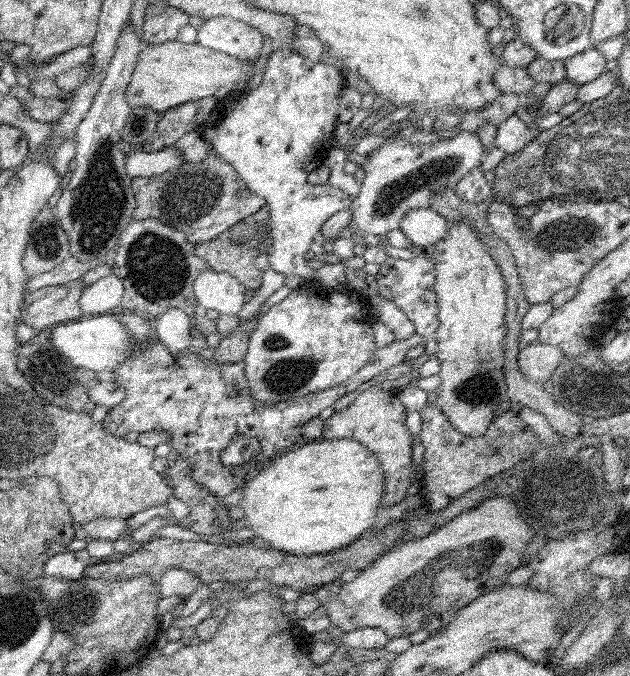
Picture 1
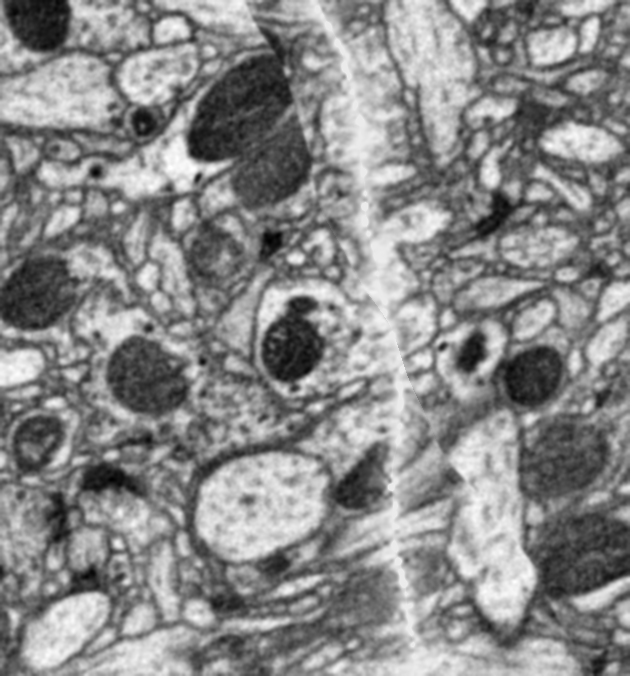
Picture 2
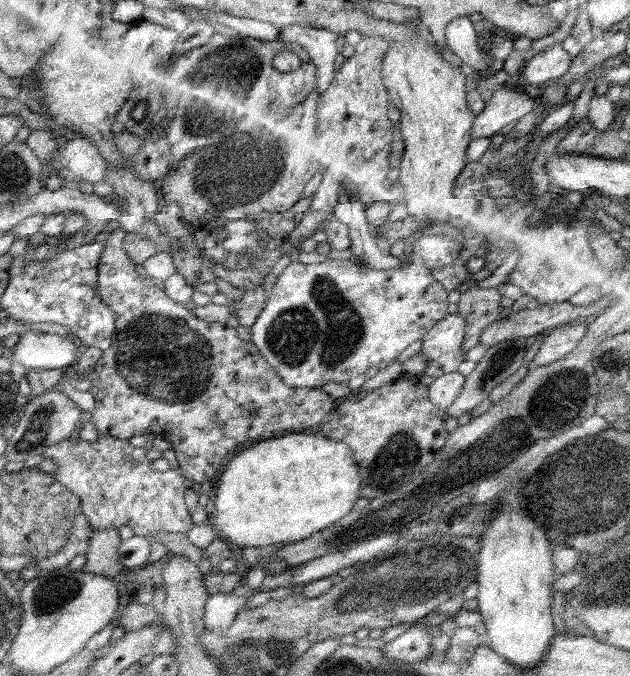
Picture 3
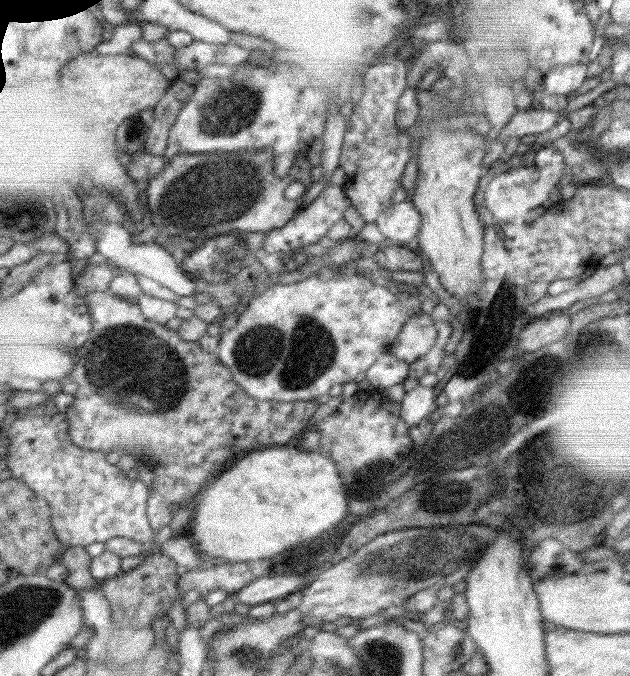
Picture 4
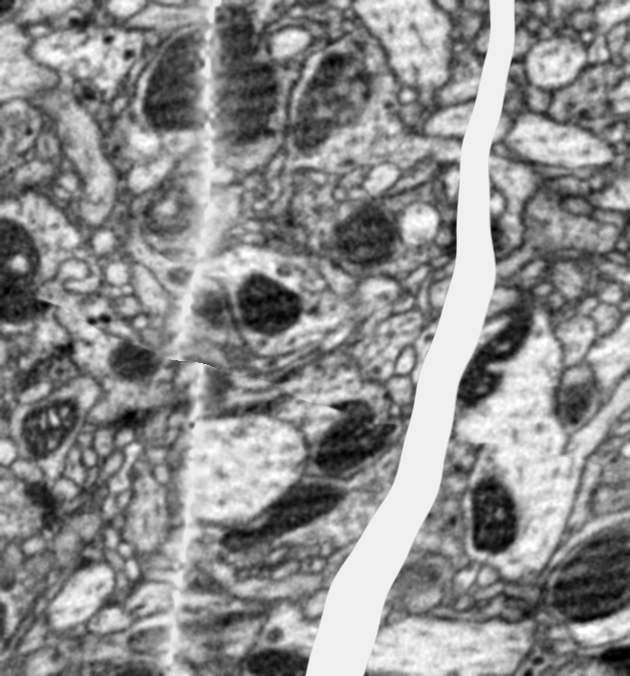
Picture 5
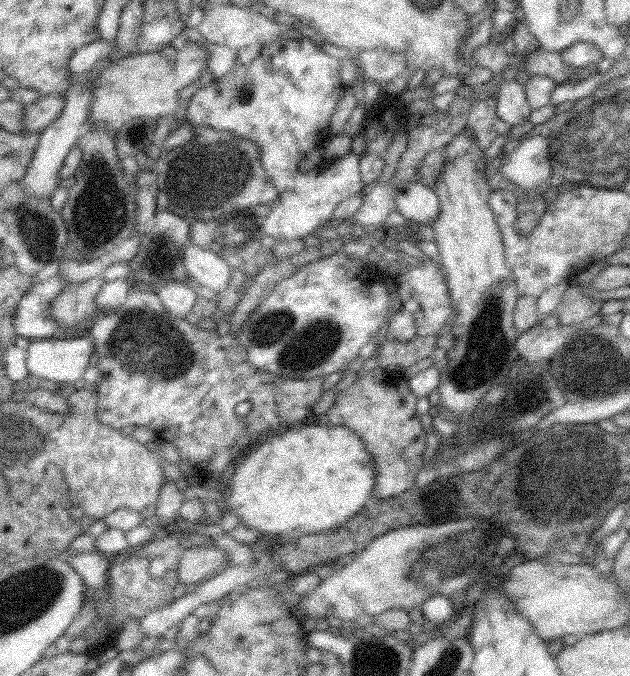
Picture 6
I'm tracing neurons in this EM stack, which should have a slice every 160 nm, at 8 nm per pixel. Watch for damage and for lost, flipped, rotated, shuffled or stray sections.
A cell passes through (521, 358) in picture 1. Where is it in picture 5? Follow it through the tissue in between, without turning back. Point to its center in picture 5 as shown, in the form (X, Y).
(578, 335)

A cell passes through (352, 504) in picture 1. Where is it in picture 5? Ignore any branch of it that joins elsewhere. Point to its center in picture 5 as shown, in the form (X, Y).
(228, 470)

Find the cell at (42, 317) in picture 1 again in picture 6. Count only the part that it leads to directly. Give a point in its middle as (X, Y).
(75, 305)

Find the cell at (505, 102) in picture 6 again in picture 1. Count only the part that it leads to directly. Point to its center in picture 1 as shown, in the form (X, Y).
(513, 135)

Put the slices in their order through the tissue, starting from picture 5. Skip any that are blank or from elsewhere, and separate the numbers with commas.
5, 2, 3, 4, 6, 1

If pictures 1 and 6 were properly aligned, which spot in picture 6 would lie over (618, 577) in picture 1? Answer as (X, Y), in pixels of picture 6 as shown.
(623, 565)

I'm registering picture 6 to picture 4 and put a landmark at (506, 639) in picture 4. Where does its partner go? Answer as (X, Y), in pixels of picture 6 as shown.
(503, 641)

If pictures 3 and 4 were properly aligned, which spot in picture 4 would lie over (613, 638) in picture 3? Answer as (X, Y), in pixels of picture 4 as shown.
(600, 621)

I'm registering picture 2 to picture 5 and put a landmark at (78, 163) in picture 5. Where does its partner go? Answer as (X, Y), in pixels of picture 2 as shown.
(128, 188)

